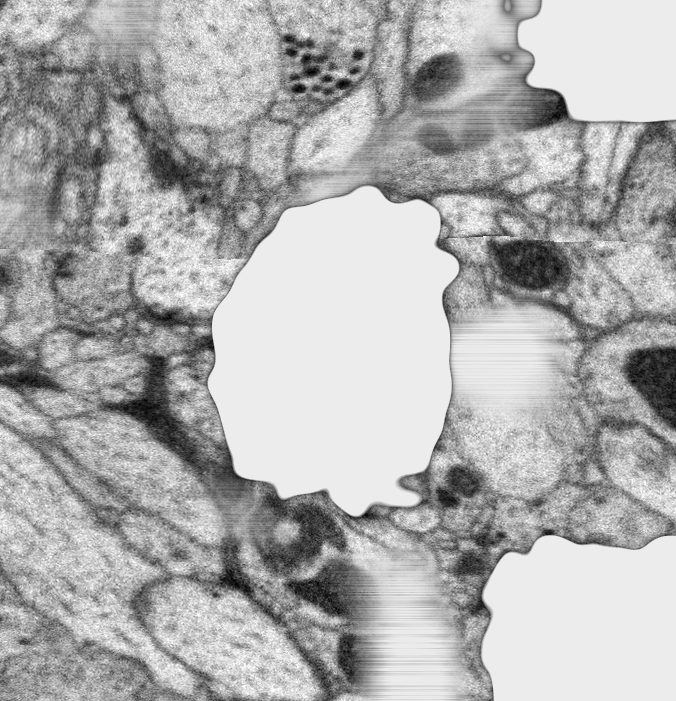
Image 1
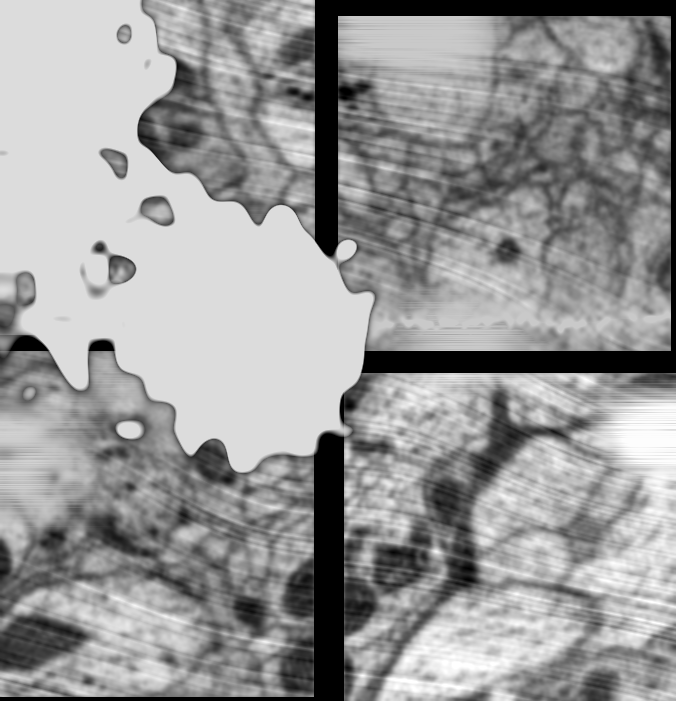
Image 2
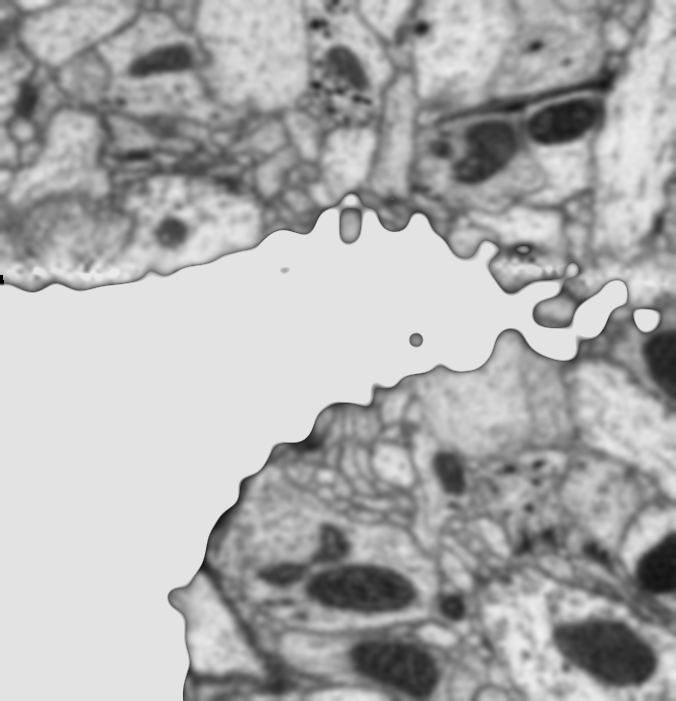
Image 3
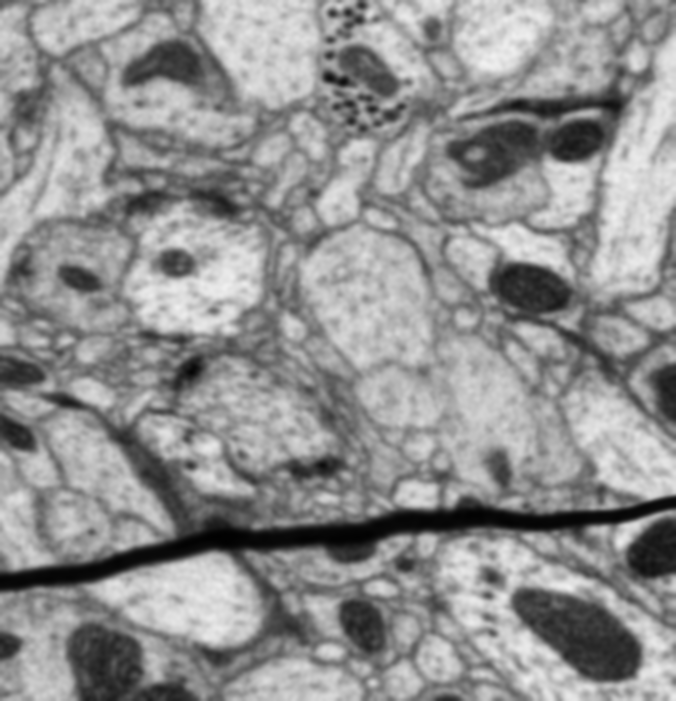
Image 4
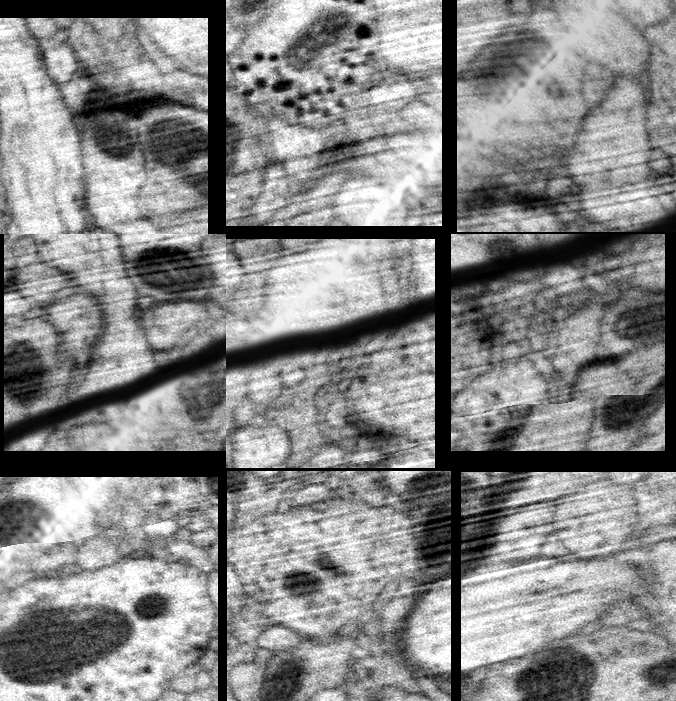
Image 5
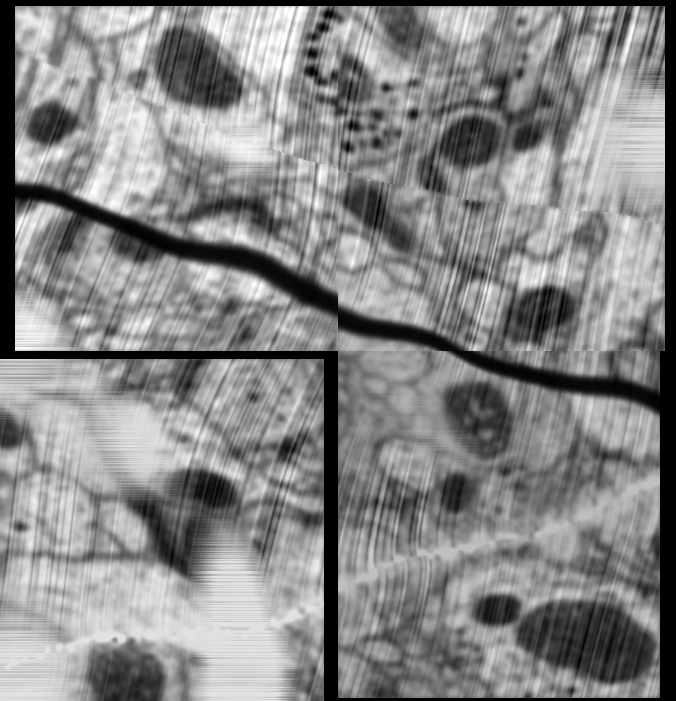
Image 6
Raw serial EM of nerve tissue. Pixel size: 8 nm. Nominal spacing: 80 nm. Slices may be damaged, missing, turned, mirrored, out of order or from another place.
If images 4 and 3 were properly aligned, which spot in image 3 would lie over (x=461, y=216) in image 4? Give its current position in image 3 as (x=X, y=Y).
(x=464, y=209)

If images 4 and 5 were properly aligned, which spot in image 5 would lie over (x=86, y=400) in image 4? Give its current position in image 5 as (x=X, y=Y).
(x=584, y=357)

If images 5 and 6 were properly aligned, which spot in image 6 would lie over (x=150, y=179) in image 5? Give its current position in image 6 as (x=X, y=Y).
(x=493, y=179)

